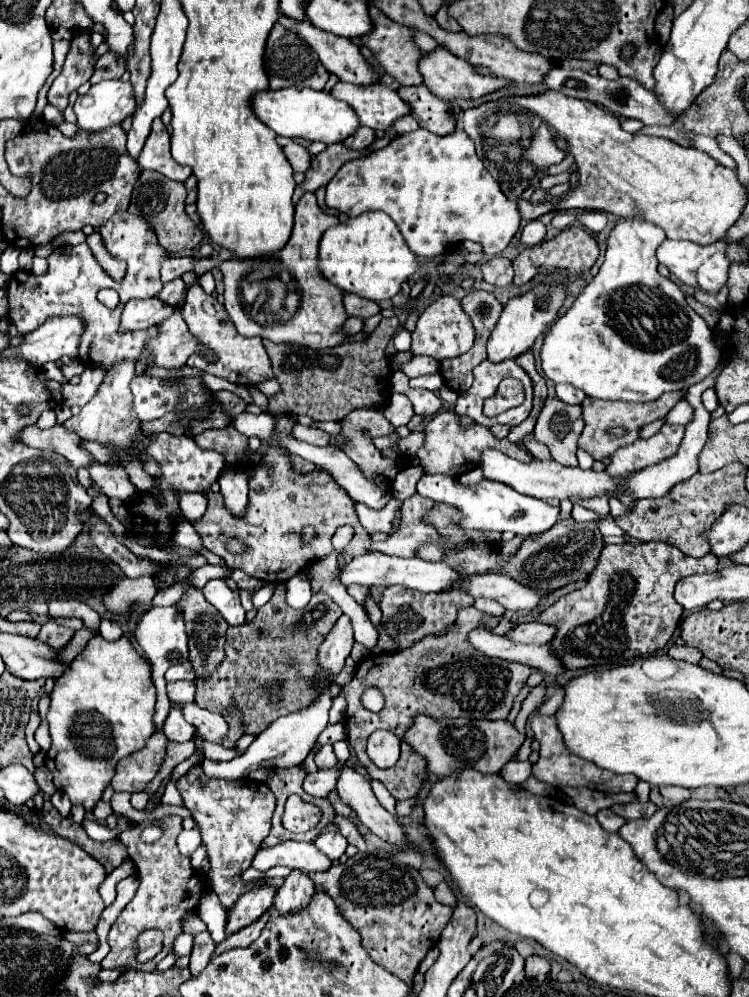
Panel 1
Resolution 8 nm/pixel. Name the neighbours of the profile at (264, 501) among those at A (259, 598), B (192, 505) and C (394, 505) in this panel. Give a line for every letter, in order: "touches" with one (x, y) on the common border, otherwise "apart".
A: touches (269, 582)
B: touches (202, 516)
C: touches (358, 519)

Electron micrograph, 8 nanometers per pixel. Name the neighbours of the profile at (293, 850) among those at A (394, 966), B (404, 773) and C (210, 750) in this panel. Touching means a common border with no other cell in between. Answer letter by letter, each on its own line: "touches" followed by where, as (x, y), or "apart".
A: touches (320, 870)
B: apart
C: apart

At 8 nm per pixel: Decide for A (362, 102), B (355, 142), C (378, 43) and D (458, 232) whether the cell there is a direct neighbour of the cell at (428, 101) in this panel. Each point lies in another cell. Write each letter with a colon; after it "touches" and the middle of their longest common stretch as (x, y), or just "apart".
A: touches (403, 100)
B: apart
C: touches (412, 84)
D: touches (438, 134)

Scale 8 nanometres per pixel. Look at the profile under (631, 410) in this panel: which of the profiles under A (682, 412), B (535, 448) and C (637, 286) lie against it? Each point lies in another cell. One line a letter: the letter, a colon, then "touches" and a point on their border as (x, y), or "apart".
A: touches (672, 406)
B: apart
C: touches (633, 402)

